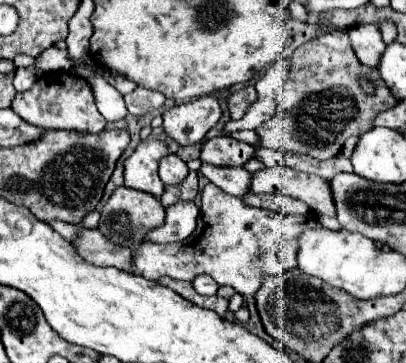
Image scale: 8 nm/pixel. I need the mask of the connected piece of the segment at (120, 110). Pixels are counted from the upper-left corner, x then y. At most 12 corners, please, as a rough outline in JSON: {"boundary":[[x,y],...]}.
{"boundary":[[80,64],[84,76],[94,90],[96,106],[108,122],[128,116],[122,94],[96,70]]}

